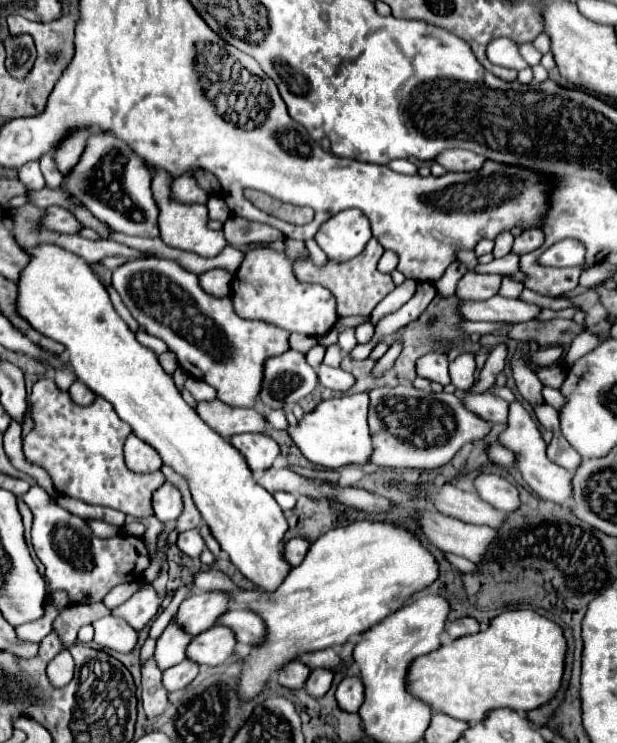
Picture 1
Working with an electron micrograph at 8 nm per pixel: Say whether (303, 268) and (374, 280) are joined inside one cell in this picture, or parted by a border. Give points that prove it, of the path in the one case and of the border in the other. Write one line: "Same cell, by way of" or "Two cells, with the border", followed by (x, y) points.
Same cell, by way of (354, 281)

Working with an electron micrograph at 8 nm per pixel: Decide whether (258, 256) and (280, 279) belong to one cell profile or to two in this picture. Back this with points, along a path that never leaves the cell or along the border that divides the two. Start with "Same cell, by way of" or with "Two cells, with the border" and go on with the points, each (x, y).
Same cell, by way of (274, 280)

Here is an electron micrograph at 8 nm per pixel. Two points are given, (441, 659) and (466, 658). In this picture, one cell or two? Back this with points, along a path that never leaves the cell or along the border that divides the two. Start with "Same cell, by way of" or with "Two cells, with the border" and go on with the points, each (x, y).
Same cell, by way of (455, 654)

